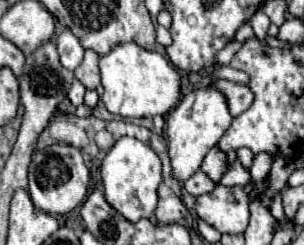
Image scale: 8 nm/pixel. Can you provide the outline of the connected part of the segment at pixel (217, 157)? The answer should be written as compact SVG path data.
M212 149L212 151L204 157L200 171L204 171L210 179L218 181L218 179L226 173L226 153L218 153L218 149Z

